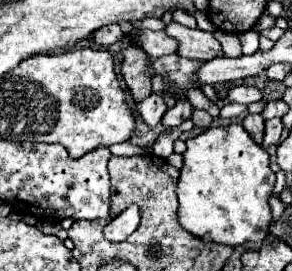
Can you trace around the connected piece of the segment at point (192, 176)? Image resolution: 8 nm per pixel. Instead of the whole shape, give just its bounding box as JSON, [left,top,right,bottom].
[177,122,275,250]

